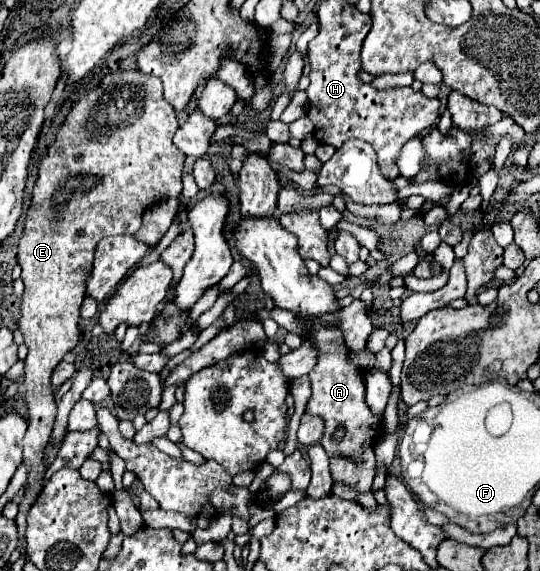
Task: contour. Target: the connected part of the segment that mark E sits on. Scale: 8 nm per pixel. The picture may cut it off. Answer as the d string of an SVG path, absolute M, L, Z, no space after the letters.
M116 71L108 73L102 83L84 95L66 117L60 127L54 145L40 163L38 181L34 185L32 203L26 213L24 233L18 245L18 263L22 267L24 297L22 315L18 321L24 341L28 345L26 357L26 407L28 407L28 431L22 441L24 465L28 469L28 481L16 525L20 535L26 537L26 515L38 501L44 487L44 473L48 469L46 449L56 421L56 399L52 391L52 371L78 343L80 305L86 297L86 279L90 279L90 263L94 261L94 247L108 235L134 235L140 227L142 215L150 205L166 198L178 198L182 189L182 165L184 155L172 145L172 137L178 129L178 117L162 95L162 81L140 71Z

